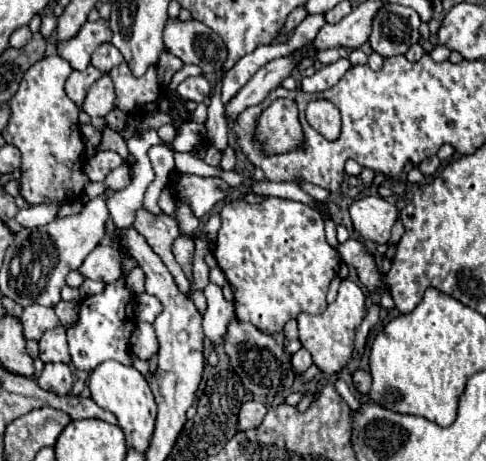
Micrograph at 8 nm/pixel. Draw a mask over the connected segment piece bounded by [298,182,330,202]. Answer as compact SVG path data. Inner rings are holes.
M308 182L299 183L298 186L319 202L330 200L330 192L319 186Z

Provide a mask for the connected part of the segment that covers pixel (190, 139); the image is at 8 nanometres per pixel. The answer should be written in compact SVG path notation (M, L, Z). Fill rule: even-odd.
M187 121L181 125L181 129L171 145L175 151L191 151L203 137L205 137L205 127L195 121Z

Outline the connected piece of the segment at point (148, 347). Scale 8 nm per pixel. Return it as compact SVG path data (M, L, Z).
M137 323L135 331L131 335L131 351L141 361L149 361L157 353L157 337L155 337L153 325L149 325L149 323Z

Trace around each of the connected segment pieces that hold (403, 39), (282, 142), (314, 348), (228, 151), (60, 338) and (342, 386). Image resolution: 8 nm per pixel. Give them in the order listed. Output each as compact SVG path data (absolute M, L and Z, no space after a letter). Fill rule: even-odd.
M385 3L373 17L373 33L369 43L381 57L405 55L419 41L421 19L415 9L399 3Z
M293 99L273 101L257 121L257 137L265 153L285 153L295 149L303 139L297 121L297 103Z
M349 279L341 281L337 299L331 305L327 305L323 315L309 315L309 313L299 313L297 315L299 341L311 353L313 363L323 373L327 373L327 375L339 373L351 361L353 349L355 349L355 331L359 329L363 317L365 317L365 295Z
M229 141L229 145L225 147L223 159L221 159L221 167L223 167L225 171L235 169L235 145L233 145L233 141Z
M63 325L49 329L41 335L41 339L39 339L39 359L43 363L69 363L71 361Z
M340 379L337 380L335 383L335 389L337 393L339 393L344 401L349 405L351 410L356 411L357 409L359 409L361 402L355 398L352 390L346 382Z

